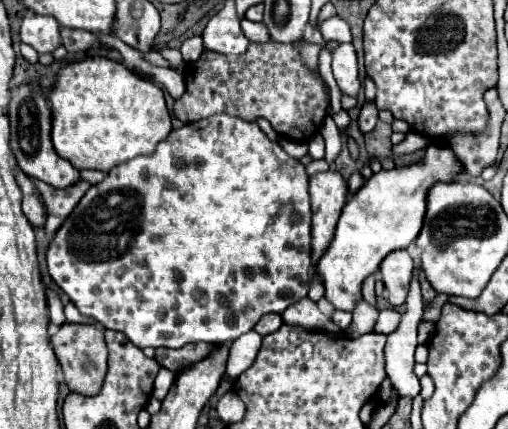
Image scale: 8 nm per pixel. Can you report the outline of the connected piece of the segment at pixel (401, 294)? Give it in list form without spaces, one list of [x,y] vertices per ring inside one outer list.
[[[398,249],[398,251],[390,253],[390,257],[386,257],[386,261],[382,261],[380,273],[382,273],[382,281],[388,291],[386,297],[394,307],[398,307],[406,301],[410,281],[414,277],[414,269],[416,269],[414,261],[406,249]]]

